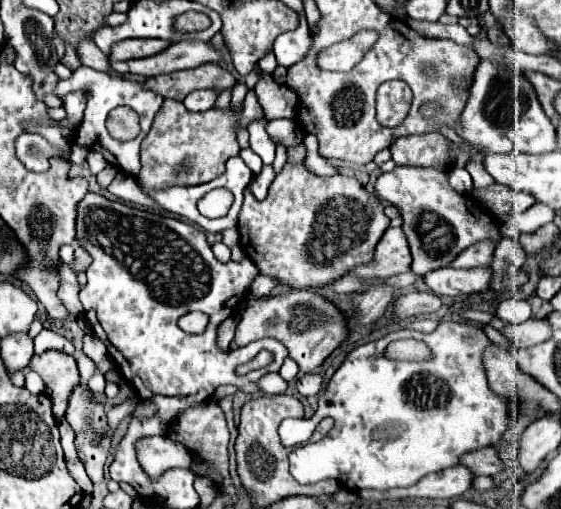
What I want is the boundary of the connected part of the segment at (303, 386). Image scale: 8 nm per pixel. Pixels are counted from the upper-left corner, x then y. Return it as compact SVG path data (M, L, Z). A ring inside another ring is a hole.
M300 374L300 378L296 380L296 388L306 398L316 396L322 388L322 376L320 374Z

